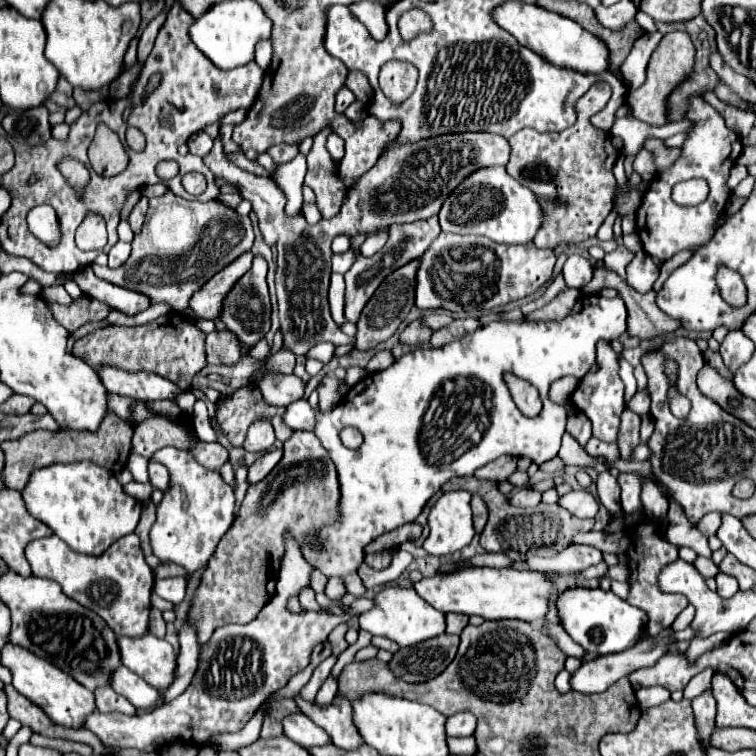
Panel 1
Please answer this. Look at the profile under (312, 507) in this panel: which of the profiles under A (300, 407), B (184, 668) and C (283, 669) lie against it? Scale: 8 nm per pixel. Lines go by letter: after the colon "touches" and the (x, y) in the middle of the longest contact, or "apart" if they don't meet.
A: touches (303, 430)
B: touches (195, 631)
C: touches (274, 592)

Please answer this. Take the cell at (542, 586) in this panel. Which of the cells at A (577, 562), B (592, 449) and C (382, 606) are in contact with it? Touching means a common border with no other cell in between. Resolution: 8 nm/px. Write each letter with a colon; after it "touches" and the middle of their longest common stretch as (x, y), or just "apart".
A: touches (540, 571)
B: apart
C: touches (427, 602)

